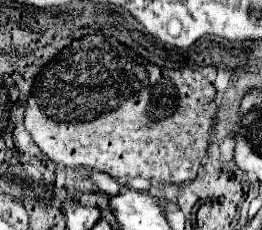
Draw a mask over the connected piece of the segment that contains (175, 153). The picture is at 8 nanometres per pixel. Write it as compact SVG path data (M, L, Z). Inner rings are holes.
M90 34L80 40L72 40L70 46L66 46L48 66L42 68L42 72L34 80L32 94L28 98L26 106L26 120L24 126L32 134L32 140L38 144L38 148L52 160L52 162L64 162L60 164L62 168L90 168L98 172L106 172L112 178L156 178L160 182L170 182L170 184L182 184L190 182L196 178L196 172L200 168L202 156L206 156L208 144L210 144L210 134L214 126L214 114L216 114L216 68L206 66L206 68L178 68L178 70L166 70L158 68L144 58L140 58L134 50L122 46L118 40L102 34Z

